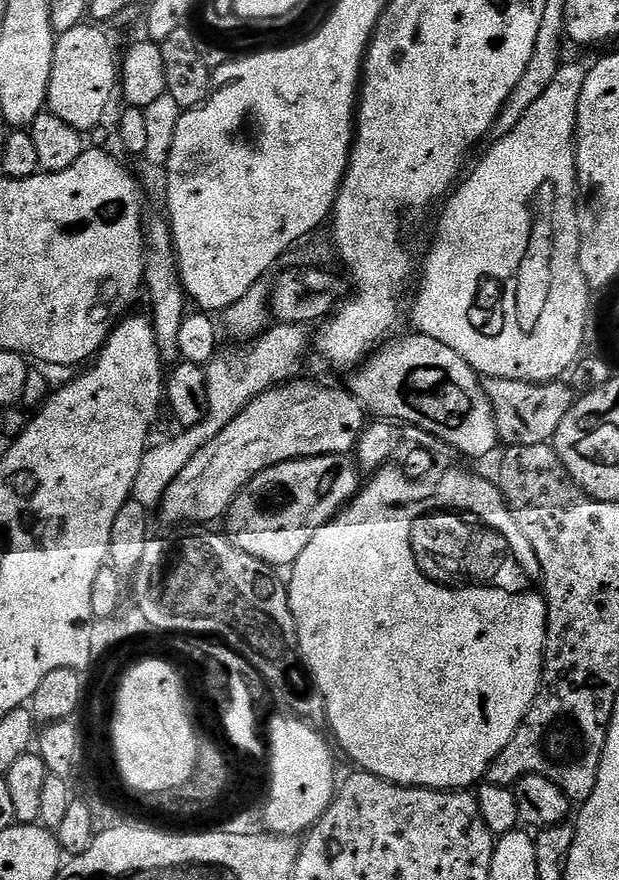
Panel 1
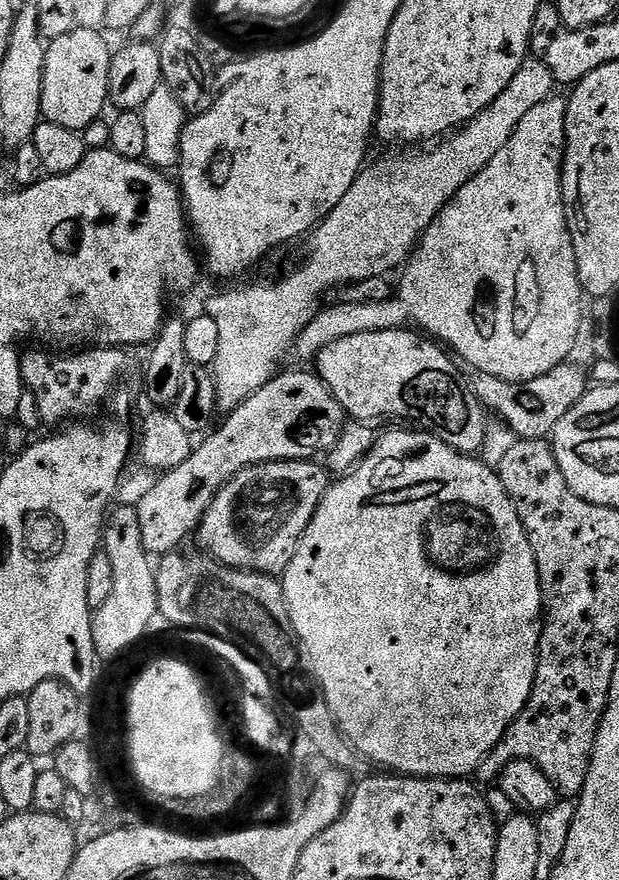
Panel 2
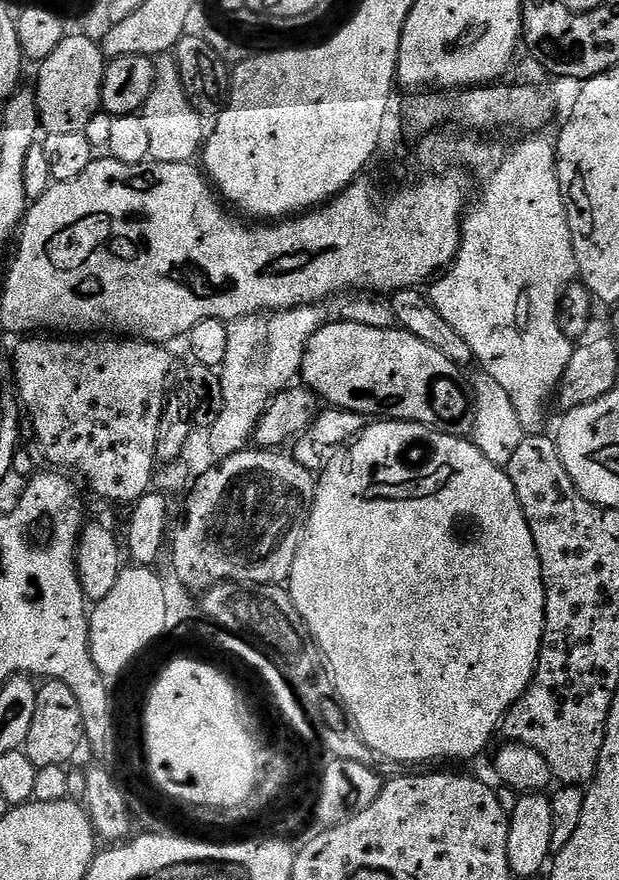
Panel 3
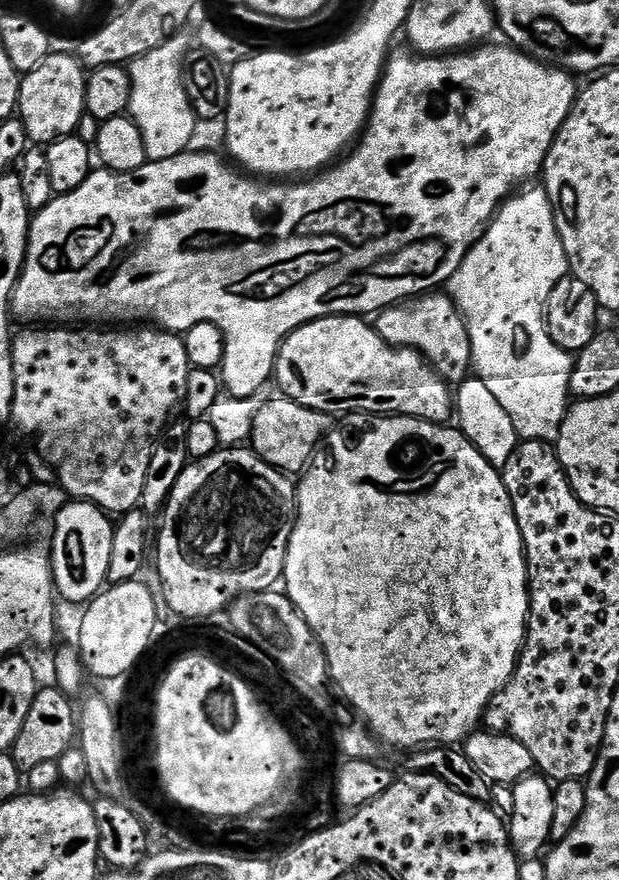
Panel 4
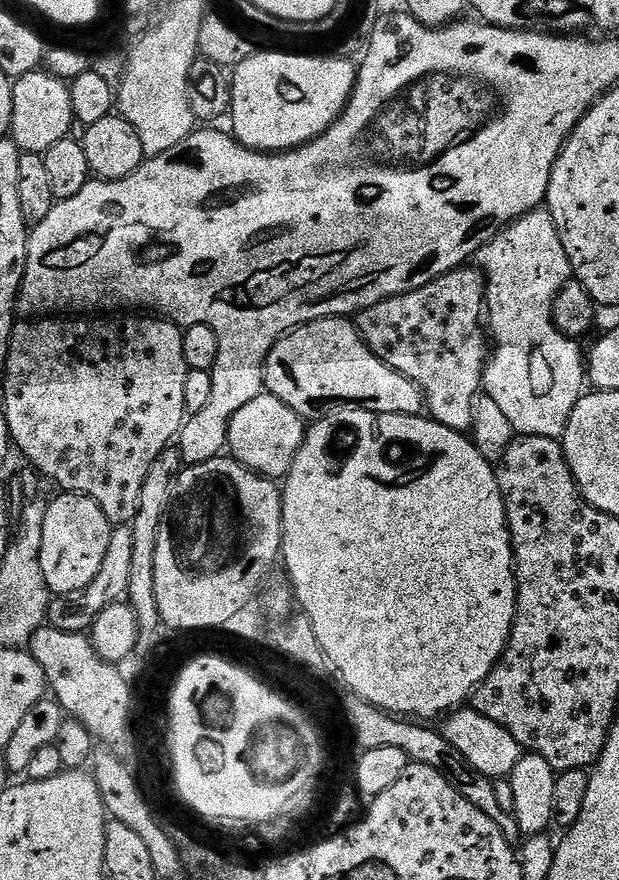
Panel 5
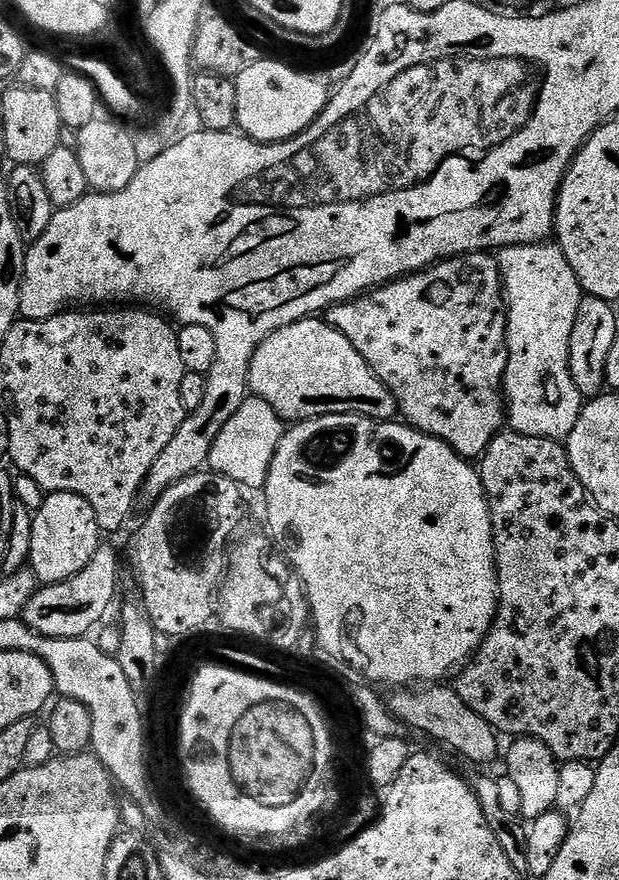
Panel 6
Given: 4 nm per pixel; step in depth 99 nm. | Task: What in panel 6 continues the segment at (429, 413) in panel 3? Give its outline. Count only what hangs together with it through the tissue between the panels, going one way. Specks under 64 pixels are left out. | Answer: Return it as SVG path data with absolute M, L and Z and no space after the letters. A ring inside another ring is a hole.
M320 318L299 320L266 338L256 347L256 353L248 363L248 387L257 400L265 400L280 419L285 422L313 420L319 416L333 416L351 412L354 416L369 416L371 420L388 422L397 415L396 399L388 387L375 376L370 366L350 346L350 342L337 330Z

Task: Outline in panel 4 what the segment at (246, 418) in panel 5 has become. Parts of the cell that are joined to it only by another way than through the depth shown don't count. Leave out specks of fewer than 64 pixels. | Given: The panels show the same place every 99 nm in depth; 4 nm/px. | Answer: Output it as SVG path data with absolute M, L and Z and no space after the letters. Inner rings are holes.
M287 398L268 400L256 409L250 437L250 447L270 466L285 474L300 474L312 462L317 448L330 431L329 413L310 410Z

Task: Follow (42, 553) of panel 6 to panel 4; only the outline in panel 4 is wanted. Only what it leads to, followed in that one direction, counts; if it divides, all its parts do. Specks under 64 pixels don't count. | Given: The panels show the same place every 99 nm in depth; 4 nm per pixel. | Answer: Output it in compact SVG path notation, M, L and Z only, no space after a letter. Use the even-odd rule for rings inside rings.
M73 499L56 512L52 520L50 555L56 594L61 601L84 606L106 588L116 533L113 521L108 520L111 520L109 513L85 500Z

